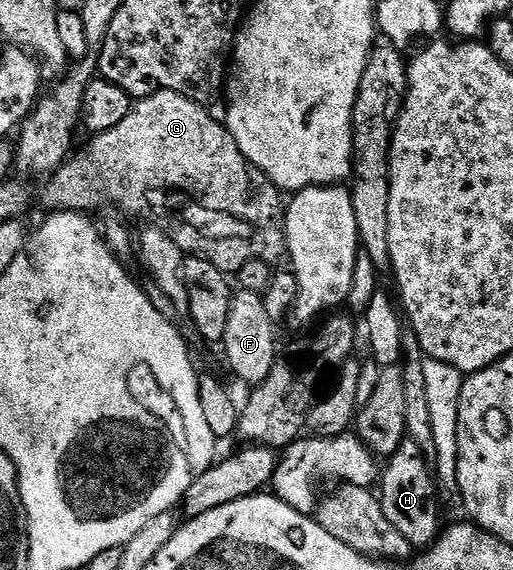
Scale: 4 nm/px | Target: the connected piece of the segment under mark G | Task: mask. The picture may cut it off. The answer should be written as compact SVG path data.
M156 90L140 99L118 126L96 135L92 141L82 158L70 157L42 185L46 185L41 190L41 202L46 211L90 212L110 202L133 218L163 226L186 255L206 259L230 276L251 260L263 260L277 266L286 259L288 250L282 191L259 167L251 164L247 156L243 156L228 128L212 118L198 102L179 92Z

